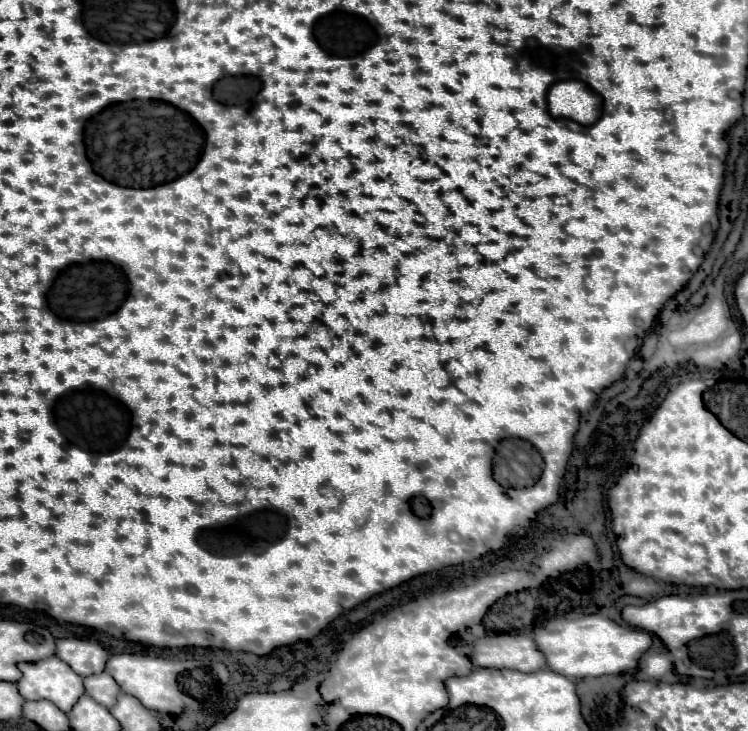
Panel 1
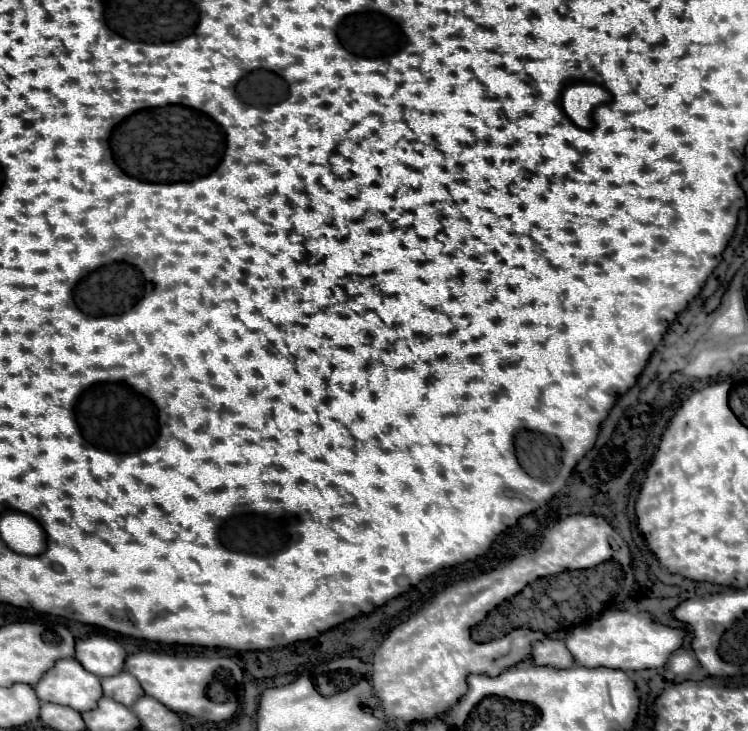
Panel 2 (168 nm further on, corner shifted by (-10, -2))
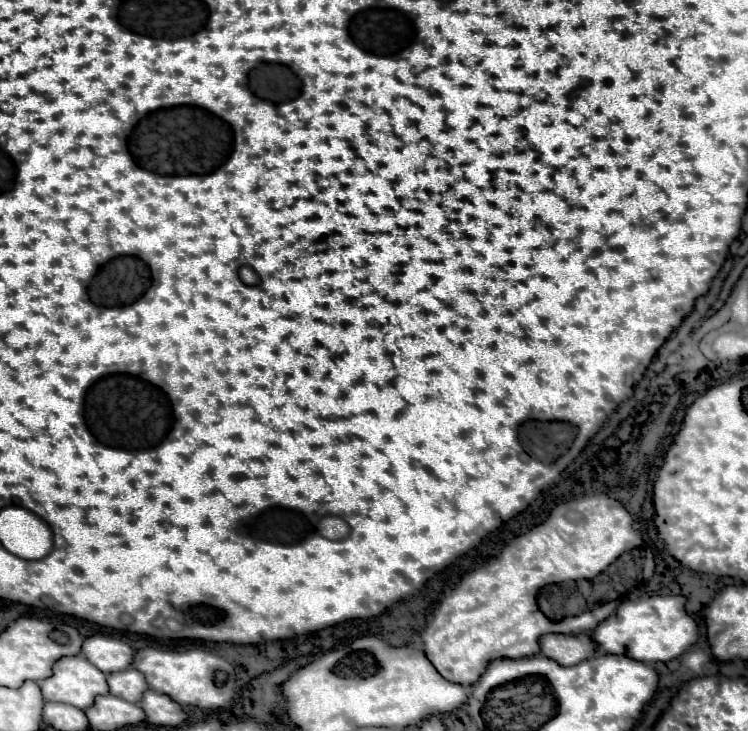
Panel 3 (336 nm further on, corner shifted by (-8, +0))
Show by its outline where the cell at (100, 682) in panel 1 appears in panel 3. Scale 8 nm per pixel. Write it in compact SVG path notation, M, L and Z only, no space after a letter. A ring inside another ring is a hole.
M125 669L119 673L109 673L107 675L107 685L109 685L109 693L115 697L121 697L129 703L139 703L141 695L147 689L147 681L143 677L143 673L139 673L137 669Z

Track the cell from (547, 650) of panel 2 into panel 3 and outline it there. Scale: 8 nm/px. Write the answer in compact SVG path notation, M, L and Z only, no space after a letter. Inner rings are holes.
M587 633L581 635L545 635L541 637L541 653L559 665L577 665L595 655L595 645Z

